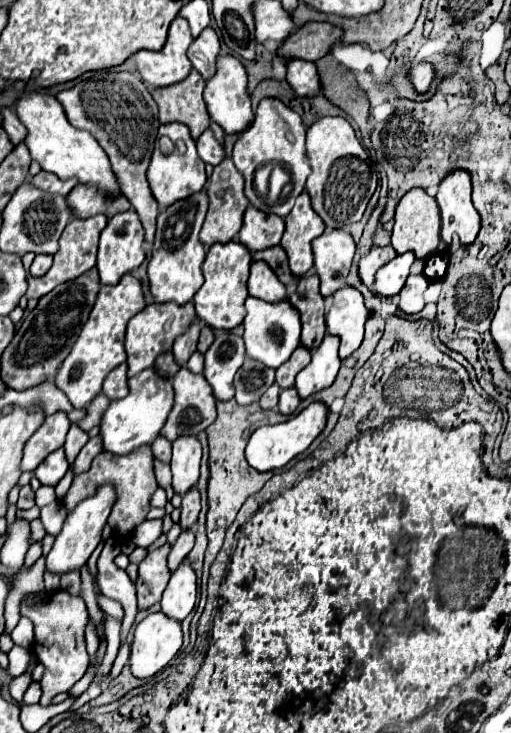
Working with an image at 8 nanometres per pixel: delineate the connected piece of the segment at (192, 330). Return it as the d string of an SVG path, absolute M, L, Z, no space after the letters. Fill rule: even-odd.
M196 319L190 327L188 327L188 331L186 333L182 333L176 341L174 341L174 347L172 347L172 351L174 351L174 357L184 365L186 361L188 361L188 357L196 351L196 339L198 339L198 333L200 333L202 329L202 325L200 325L200 321Z

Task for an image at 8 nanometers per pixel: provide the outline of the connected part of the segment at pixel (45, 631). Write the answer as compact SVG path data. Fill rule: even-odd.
M60 589L33 606L27 604L24 596L20 604L20 614L28 617L34 625L32 653L36 661L44 665L44 675L40 679L40 687L42 687L40 705L50 705L52 697L70 691L70 687L76 681L80 681L88 669L88 653L84 639L88 625L88 611L81 597Z

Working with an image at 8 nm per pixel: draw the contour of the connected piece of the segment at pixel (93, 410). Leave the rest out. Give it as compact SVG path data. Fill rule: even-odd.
M98 395L88 407L86 407L86 417L82 419L82 421L78 421L76 425L82 429L82 431L86 431L86 433L90 433L94 427L98 427L98 423L100 423L100 419L102 419L102 413L106 411L106 407L108 407L108 397L106 395Z

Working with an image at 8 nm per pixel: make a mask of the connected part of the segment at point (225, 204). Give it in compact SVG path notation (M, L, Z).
M226 159L220 167L214 169L210 183L206 187L206 193L208 193L208 199L210 199L210 207L208 207L204 227L200 231L200 243L204 243L204 247L210 249L214 243L228 243L228 241L236 239L236 235L240 231L242 215L244 215L244 211L250 203L244 197L244 177L236 171L232 159Z

